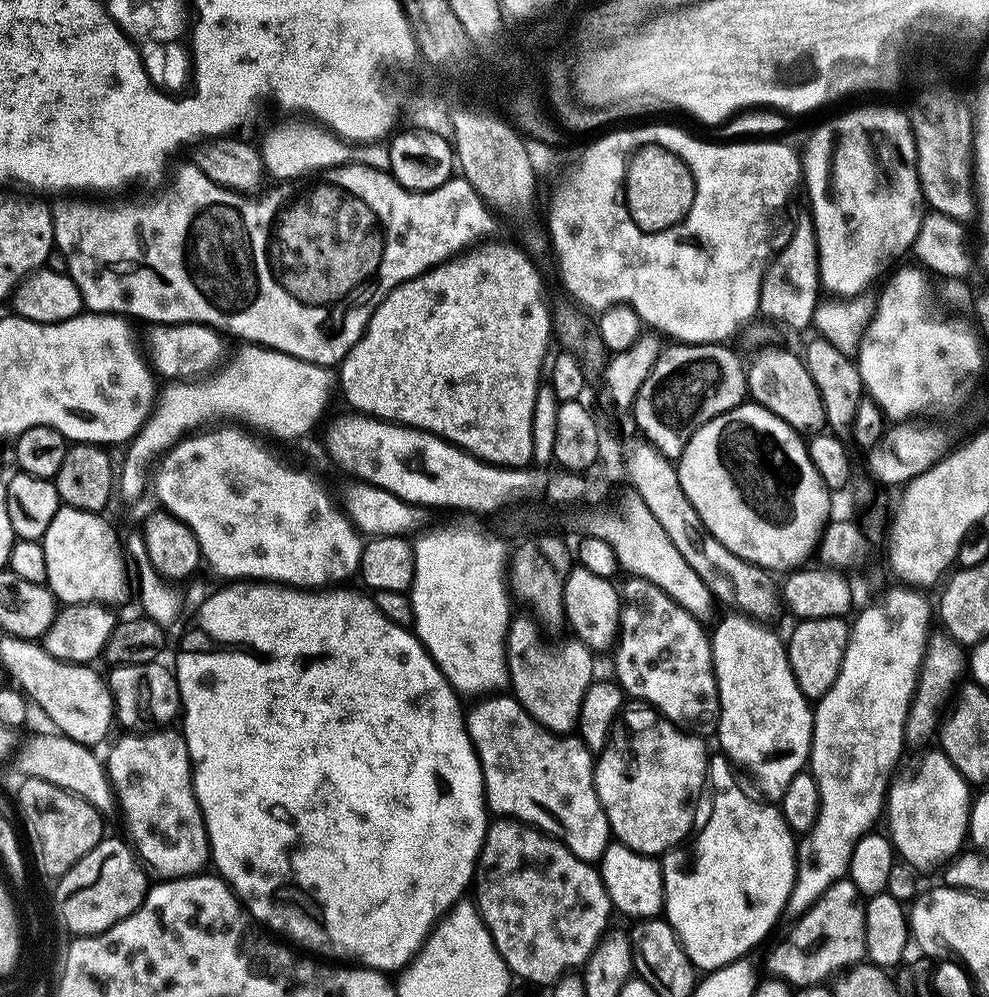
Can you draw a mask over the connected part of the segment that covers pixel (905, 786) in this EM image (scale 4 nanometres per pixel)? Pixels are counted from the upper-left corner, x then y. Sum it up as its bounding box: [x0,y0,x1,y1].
[886,750,973,869]

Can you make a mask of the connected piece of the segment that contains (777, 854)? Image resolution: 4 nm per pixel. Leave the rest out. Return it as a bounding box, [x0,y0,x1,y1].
[659,754,798,970]

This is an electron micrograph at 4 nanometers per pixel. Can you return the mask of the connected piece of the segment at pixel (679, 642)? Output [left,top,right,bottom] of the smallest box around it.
[614,576,720,722]

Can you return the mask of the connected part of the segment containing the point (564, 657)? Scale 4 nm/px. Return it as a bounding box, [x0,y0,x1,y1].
[504,615,593,734]

